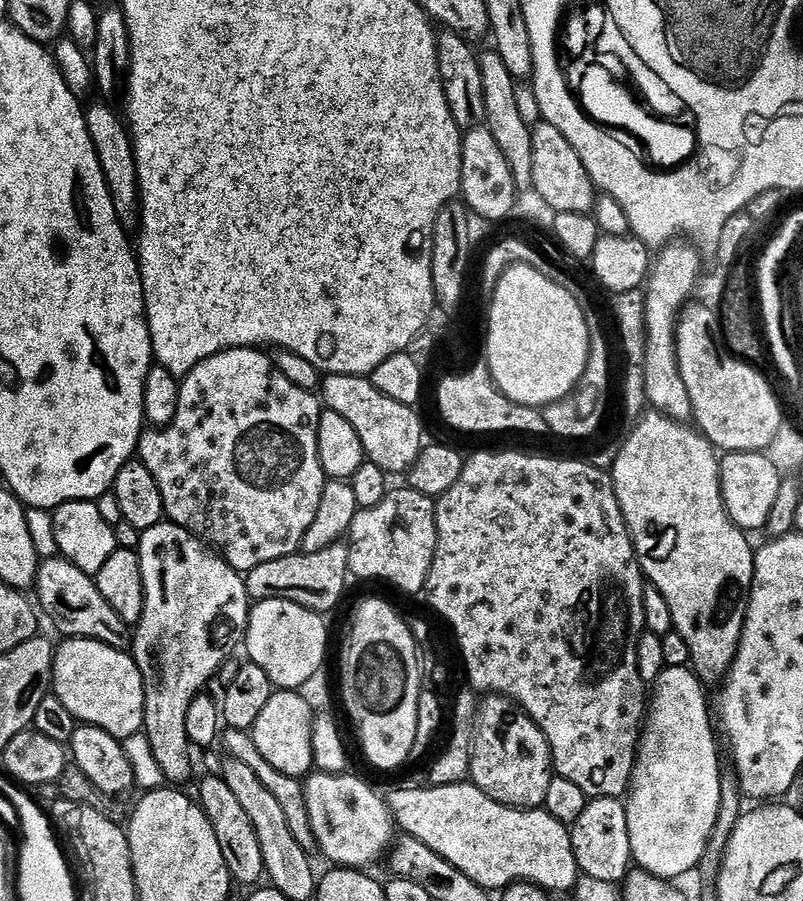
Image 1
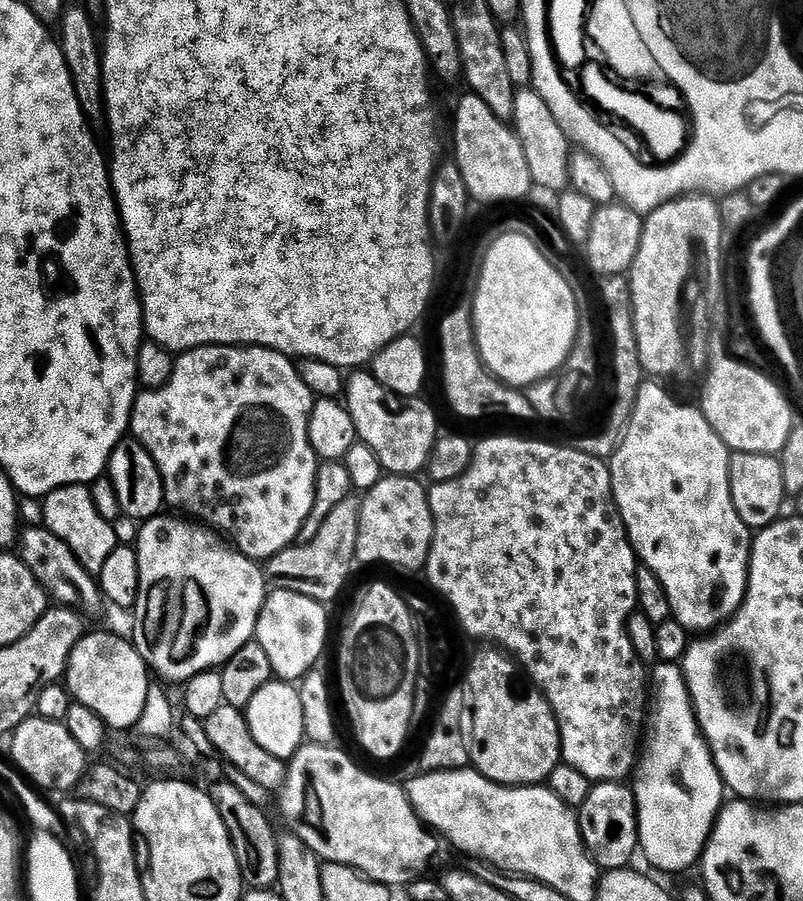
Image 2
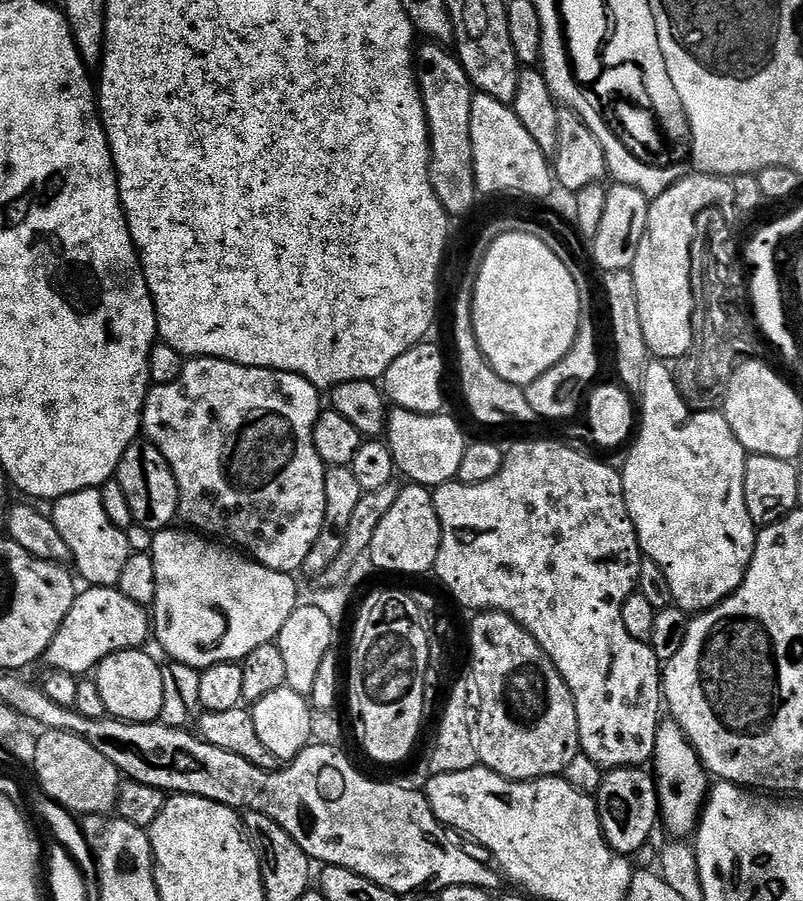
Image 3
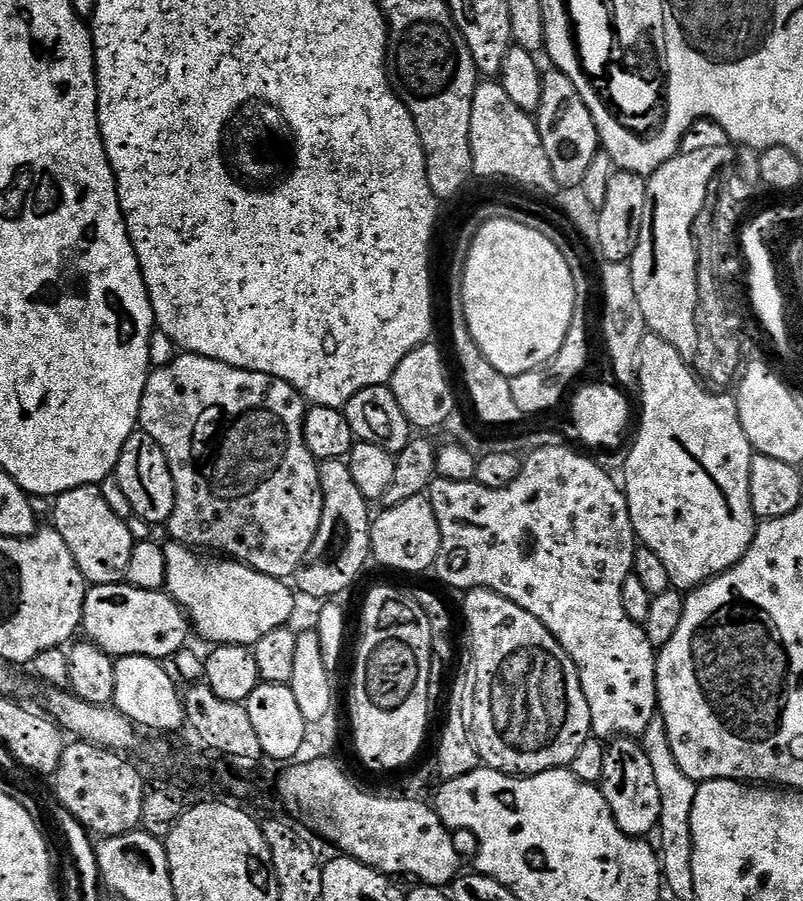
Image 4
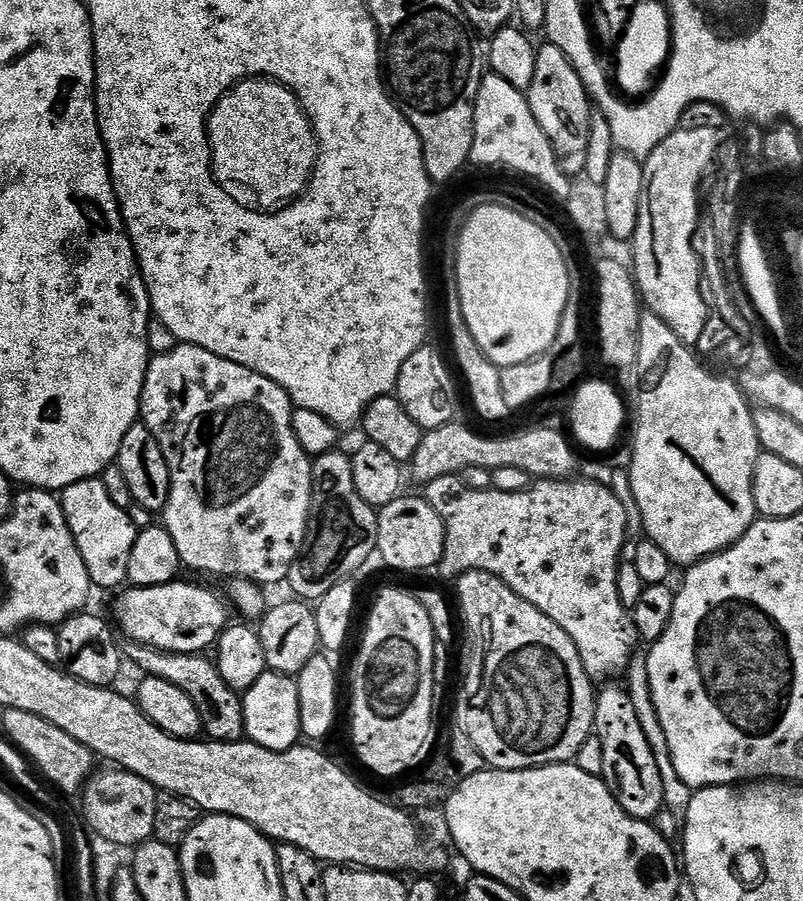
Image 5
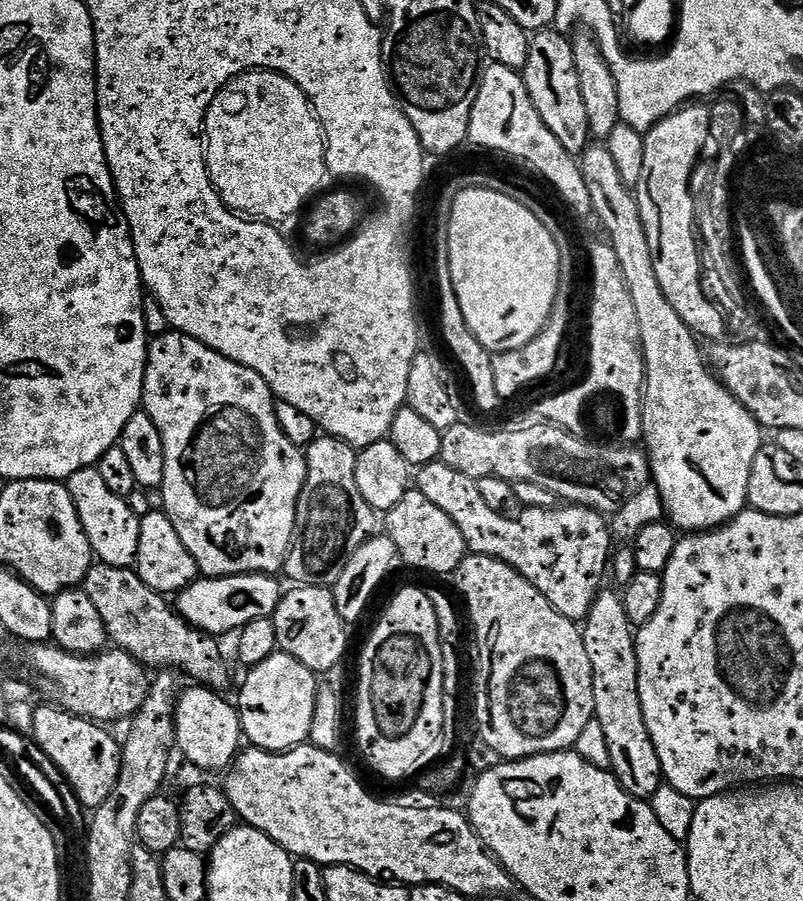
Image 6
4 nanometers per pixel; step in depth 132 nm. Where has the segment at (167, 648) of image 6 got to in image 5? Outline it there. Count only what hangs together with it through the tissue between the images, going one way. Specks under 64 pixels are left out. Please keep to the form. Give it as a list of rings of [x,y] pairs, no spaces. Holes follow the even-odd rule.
[[[129,643],[126,656],[134,663],[140,664],[141,673],[157,676],[182,690],[194,702],[198,710],[198,718],[203,735],[209,740],[243,740],[244,731],[244,702],[241,693],[236,692],[226,682],[222,682],[222,674],[218,674],[215,663],[207,660],[207,655],[194,652],[157,652],[155,648],[148,648],[144,644]]]

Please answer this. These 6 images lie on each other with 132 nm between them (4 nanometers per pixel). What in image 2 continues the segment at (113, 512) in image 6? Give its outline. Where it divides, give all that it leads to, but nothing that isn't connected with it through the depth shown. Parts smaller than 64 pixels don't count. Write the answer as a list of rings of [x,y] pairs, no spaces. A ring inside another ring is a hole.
[[[88,486],[74,488],[59,488],[43,497],[44,520],[43,527],[47,528],[62,540],[78,558],[78,562],[89,574],[99,574],[110,554],[118,546],[116,532],[110,521],[106,520],[96,500],[92,497],[93,489]]]

